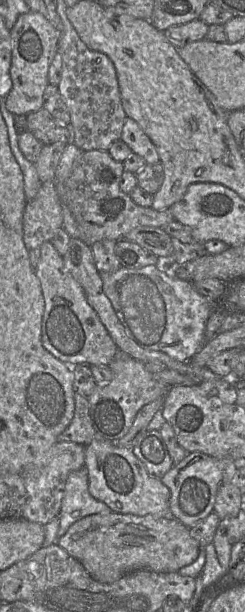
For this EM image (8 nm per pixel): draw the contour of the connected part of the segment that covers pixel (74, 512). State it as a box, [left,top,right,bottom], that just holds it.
[58,467,113,538]

